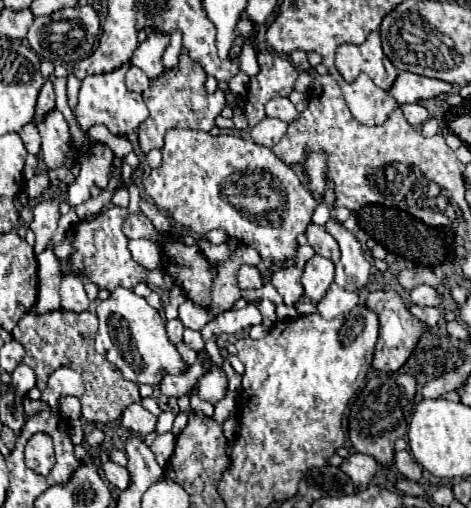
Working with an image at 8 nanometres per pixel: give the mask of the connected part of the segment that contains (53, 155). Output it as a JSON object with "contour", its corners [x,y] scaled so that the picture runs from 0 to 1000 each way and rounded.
{"contour":[[[117,215],[79,250],[87,266],[87,309],[104,337],[130,329],[151,293],[151,262],[138,230]]]}

